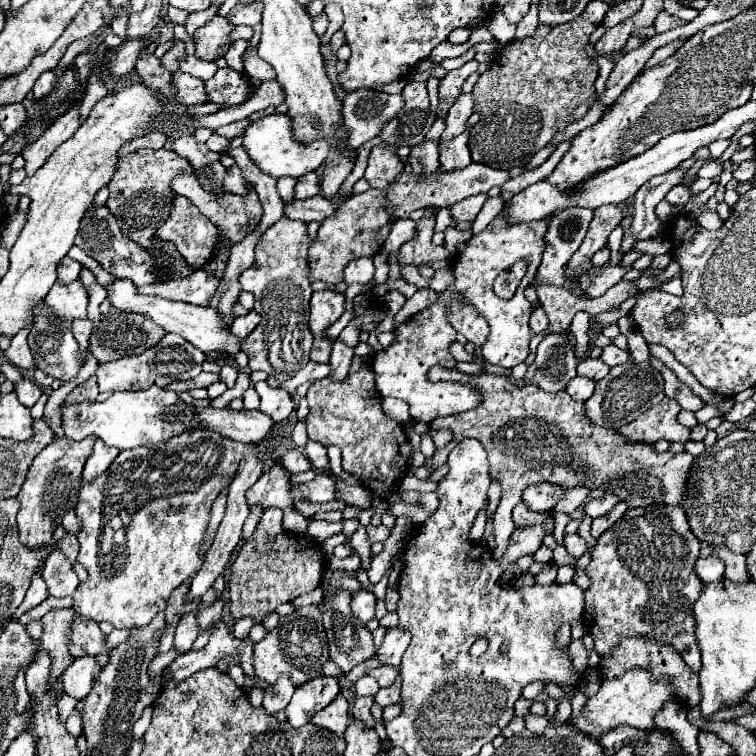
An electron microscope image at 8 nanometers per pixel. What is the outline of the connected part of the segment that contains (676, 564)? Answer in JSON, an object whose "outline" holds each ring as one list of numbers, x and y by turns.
{"outline":[[638,507,628,509,620,521,616,521,606,533,600,535,596,547,592,549,592,561,584,569,590,577,590,587,584,591,584,627,594,637,594,647,600,659,612,655,614,647,620,645,626,637,648,637,656,643,668,643,678,653,688,651,688,667,700,671,700,649,696,647,694,637,694,615,692,607,702,591,702,581,694,573,694,561,698,559,700,541,692,535,688,527,688,517,680,507]]}

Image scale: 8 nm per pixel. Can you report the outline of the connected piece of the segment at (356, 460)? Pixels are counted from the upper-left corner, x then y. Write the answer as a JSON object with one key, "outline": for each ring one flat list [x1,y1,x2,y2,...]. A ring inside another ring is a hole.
{"outline":[[356,355,348,379,334,381,330,377,314,381,308,389,310,413,306,417,308,437,320,441,322,445,336,445,342,451,342,469,356,475,372,495,386,499,392,491,400,487,406,473,408,459,412,455,412,445,404,435,404,427,392,421,380,407,380,393,374,385,372,369,362,367],[406,441,406,457,400,455,400,445]]}

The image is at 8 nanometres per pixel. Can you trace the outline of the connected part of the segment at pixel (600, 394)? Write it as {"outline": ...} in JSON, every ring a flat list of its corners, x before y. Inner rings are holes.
{"outline":[[628,359,624,365,612,367,604,379,596,381,596,391,586,401,586,415,592,423,600,427,618,429,634,421,638,415,642,415,662,399,664,399,664,379,660,371,654,369,648,361,636,363,634,359]]}

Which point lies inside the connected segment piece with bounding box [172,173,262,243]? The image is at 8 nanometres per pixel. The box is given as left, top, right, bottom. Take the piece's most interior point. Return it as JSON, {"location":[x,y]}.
{"location":[236,214]}

